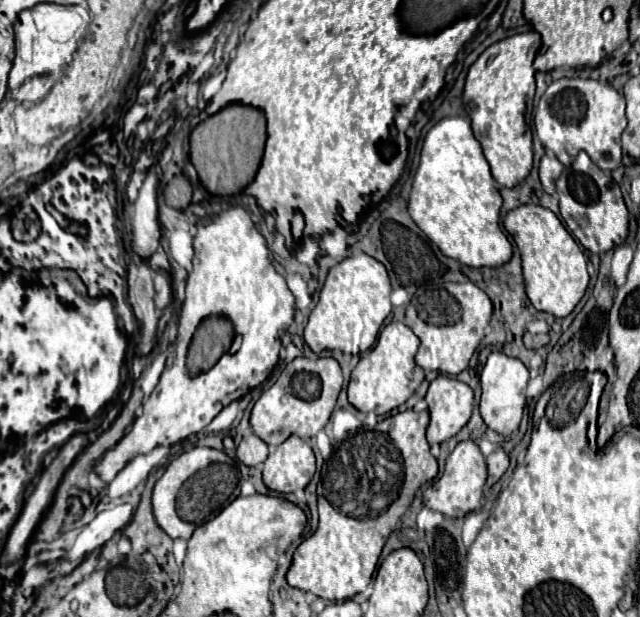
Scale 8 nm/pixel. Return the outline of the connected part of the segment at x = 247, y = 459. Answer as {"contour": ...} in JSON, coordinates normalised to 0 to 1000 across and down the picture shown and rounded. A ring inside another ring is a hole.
{"contour":[[[392,697],[383,700],[373,726],[370,726],[370,746],[377,746],[383,755],[408,755],[420,736],[417,720],[398,707]]]}

